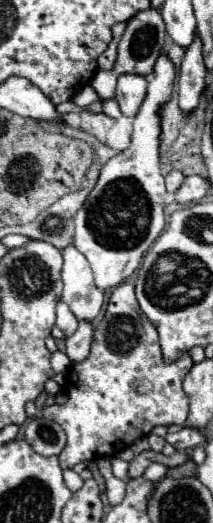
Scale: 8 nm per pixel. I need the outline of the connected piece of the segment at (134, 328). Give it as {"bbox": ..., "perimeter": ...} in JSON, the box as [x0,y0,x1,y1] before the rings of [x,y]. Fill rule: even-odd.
{"bbox":[43,283,191,469],"perimeter":[[[133,283],[117,285],[103,321],[95,327],[89,357],[69,371],[67,403],[43,409],[43,417],[59,423],[67,433],[67,445],[59,455],[61,467],[71,469],[87,459],[111,457],[147,435],[155,425],[185,425],[189,399],[181,381],[191,365],[189,353],[165,363],[157,329],[141,311]]]}

